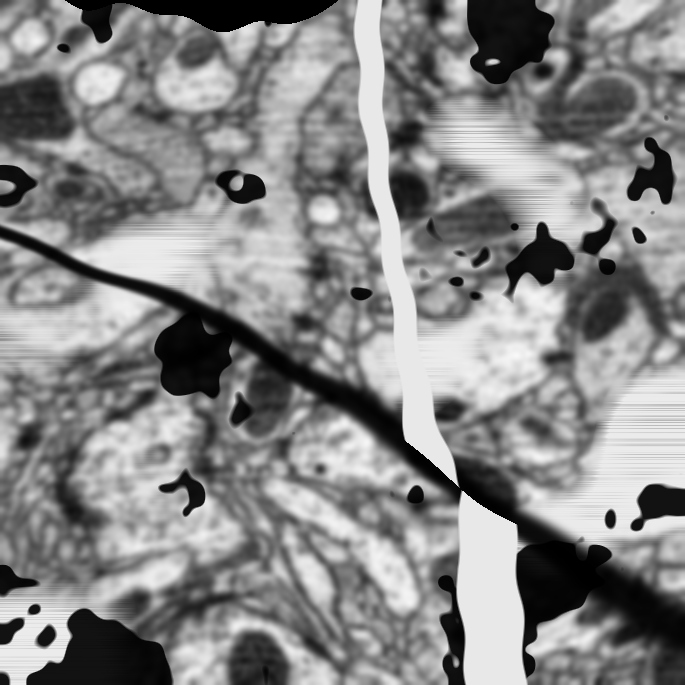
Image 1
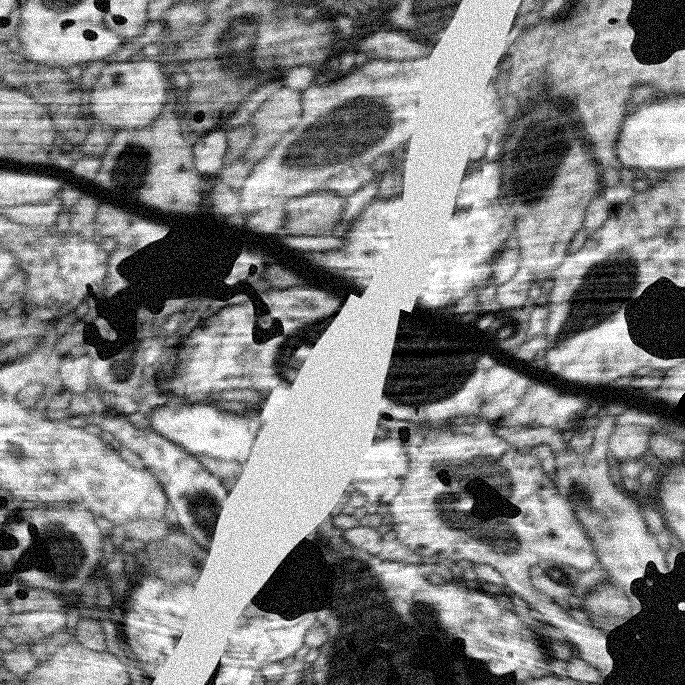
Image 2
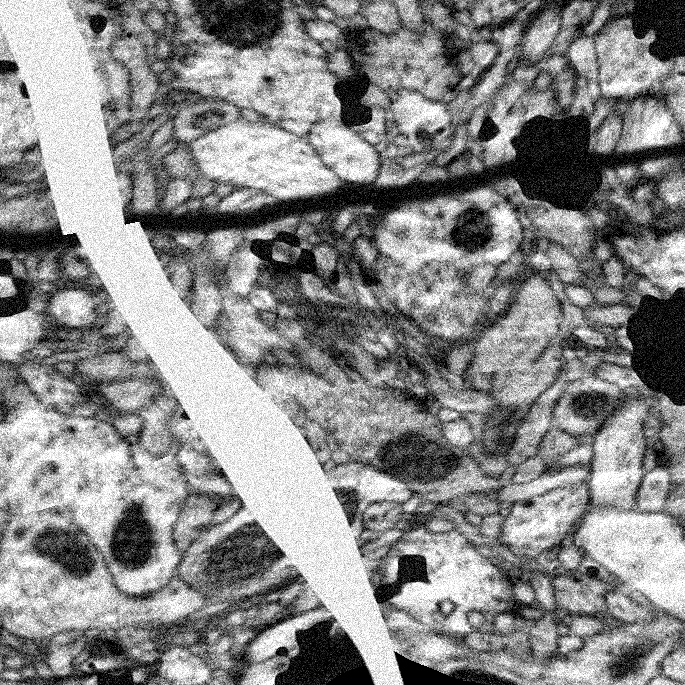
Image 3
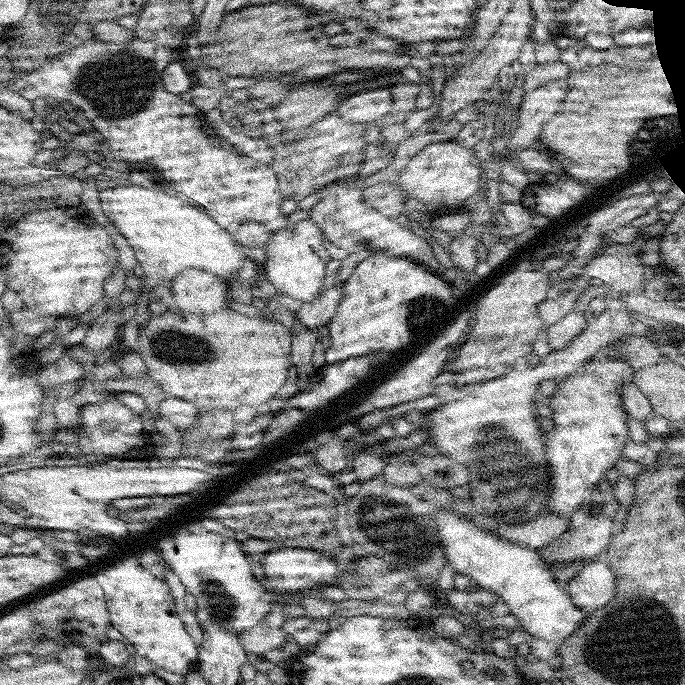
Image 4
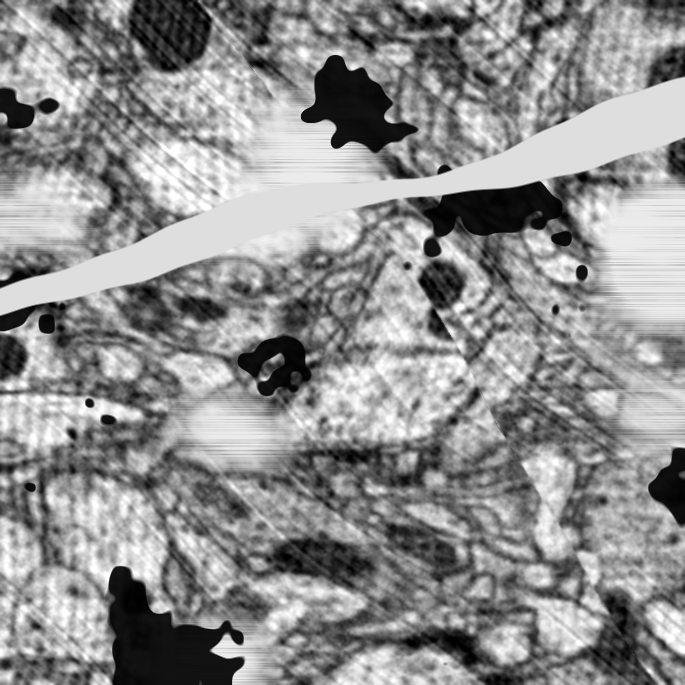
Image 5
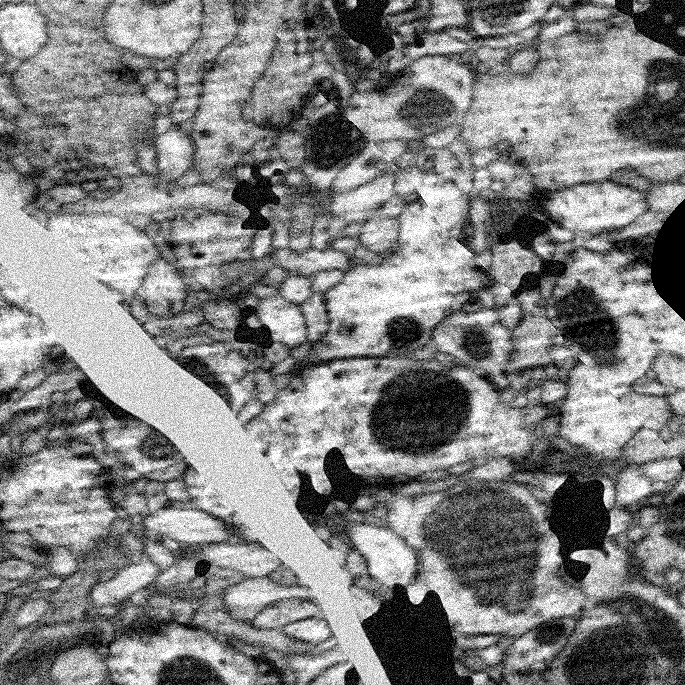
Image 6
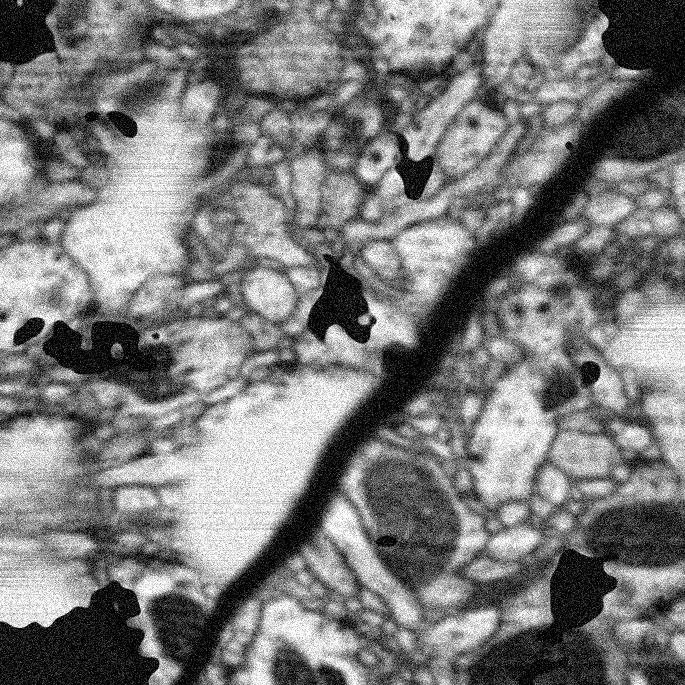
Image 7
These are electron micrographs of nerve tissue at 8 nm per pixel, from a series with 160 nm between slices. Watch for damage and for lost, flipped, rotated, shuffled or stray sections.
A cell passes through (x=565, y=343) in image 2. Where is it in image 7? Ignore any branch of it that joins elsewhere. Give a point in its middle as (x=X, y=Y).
(x=505, y=452)

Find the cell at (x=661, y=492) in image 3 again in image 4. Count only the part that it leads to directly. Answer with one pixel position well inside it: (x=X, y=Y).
(x=594, y=588)

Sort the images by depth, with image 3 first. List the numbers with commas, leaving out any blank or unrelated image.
3, 5, 4, 7, 6, 1, 2

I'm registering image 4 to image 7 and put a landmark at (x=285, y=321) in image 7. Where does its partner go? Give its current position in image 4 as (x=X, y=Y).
(x=320, y=308)

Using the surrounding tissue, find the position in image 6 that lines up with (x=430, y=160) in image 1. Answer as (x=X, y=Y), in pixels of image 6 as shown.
(x=344, y=68)

